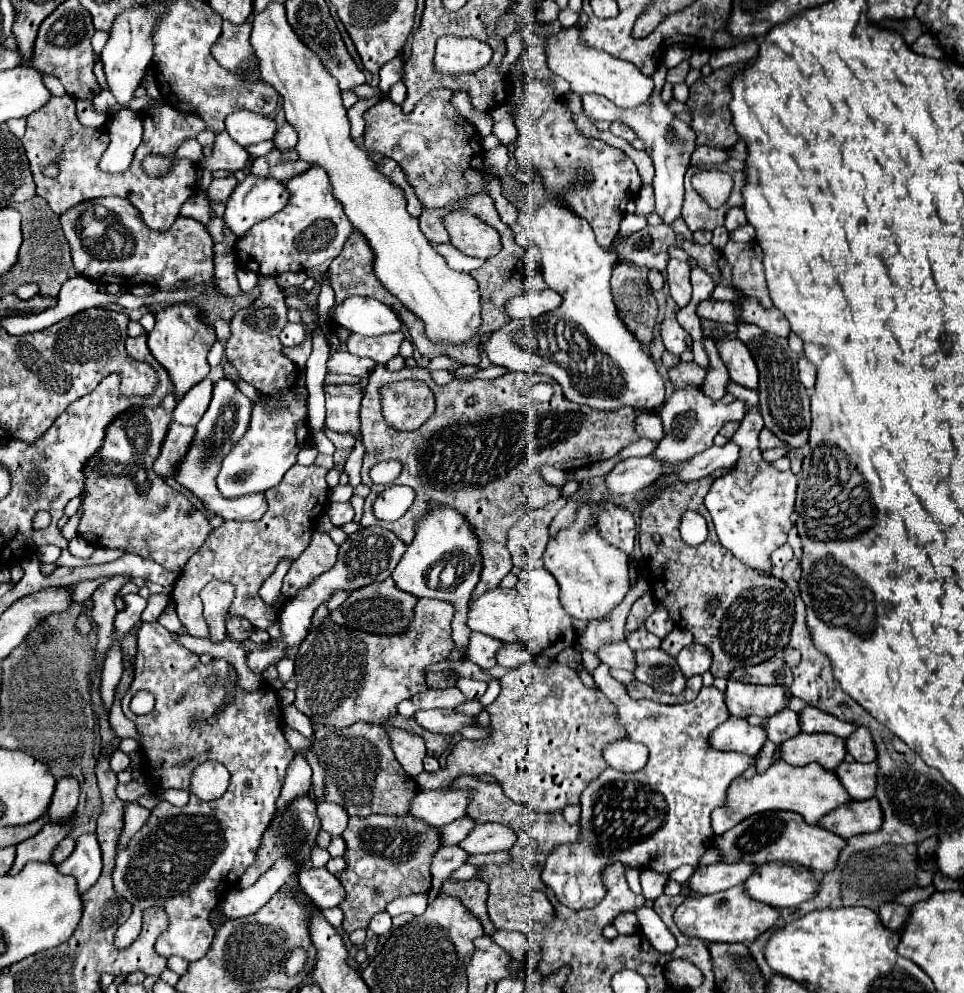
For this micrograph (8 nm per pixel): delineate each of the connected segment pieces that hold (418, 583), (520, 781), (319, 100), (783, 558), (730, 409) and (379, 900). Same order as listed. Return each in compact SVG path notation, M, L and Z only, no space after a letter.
M433 507L427 511L427 515L419 521L417 535L411 545L407 545L405 555L401 557L399 565L393 571L393 581L399 589L415 595L415 597L429 597L429 599L443 599L455 603L455 615L451 624L452 639L457 647L467 645L471 629L466 625L467 601L471 597L471 591L479 583L481 573L481 559L477 551L475 537L469 531L467 521L445 507Z
M525 663L509 671L499 681L501 695L485 707L491 715L491 737L487 741L459 741L447 757L447 765L443 769L439 769L437 773L423 771L415 777L419 789L429 791L449 787L459 775L489 773L501 783L505 795L511 801L521 803L531 811L553 813L563 811L567 805L579 805L579 797L587 789L587 785L607 769L607 763L603 759L605 745L623 739L623 729L615 727L615 707L611 707L609 699L601 691L585 687L575 671L559 663L555 663L549 673L539 671L533 663Z
M271 3L263 13L259 13L253 21L251 31L251 47L259 59L259 75L283 97L283 109L287 121L295 127L299 141L295 145L299 157L313 165L323 167L329 173L333 195L345 205L345 213L349 221L367 237L369 245L375 251L375 275L379 281L401 299L401 303L419 315L425 321L427 337L437 341L461 343L469 339L481 325L481 307L479 307L479 289L475 279L469 273L459 273L447 267L445 259L429 245L425 235L419 229L419 221L413 219L405 209L405 197L385 175L375 169L375 163L367 157L363 149L359 149L349 137L349 119L341 105L341 91L337 87L337 79L325 69L323 61L295 35L285 17L285 7L279 3Z
M785 543L785 545L781 545L775 553L773 553L773 565L777 567L777 569L781 569L787 561L791 561L793 559L793 549L791 549L791 545L789 543Z
M687 387L687 391L673 391L669 401L661 407L659 415L663 421L663 439L657 443L657 449L653 451L653 457L661 463L681 465L689 461L691 457L703 453L713 445L713 437L727 421L741 421L747 413L747 405L739 399L735 399L729 405L723 405L721 401L707 399L701 391L695 391L693 387Z
M371 815L371 817L351 817L347 831L343 831L347 851L343 855L347 869L337 875L347 891L341 911L345 913L343 929L353 933L355 929L365 929L371 915L385 911L387 903L397 897L425 895L431 891L431 859L441 843L441 829L415 819L413 815Z

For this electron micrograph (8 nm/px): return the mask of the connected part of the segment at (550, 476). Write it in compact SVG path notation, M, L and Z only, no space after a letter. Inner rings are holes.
M543 467L541 469L541 475L547 483L555 485L557 489L563 489L565 481L567 481L567 473L565 471L559 471L559 469L553 469L553 467Z

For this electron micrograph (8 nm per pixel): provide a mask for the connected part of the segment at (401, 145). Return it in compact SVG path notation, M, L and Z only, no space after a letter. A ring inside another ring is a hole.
M435 89L425 95L411 113L403 113L401 107L395 105L391 99L379 99L379 103L365 113L365 149L399 163L407 177L407 183L413 187L423 209L441 209L459 203L471 195L489 195L485 185L489 183L489 179L495 177L493 169L485 165L485 149L481 145L481 135L477 133L473 123L469 123L449 105L449 97L451 91Z

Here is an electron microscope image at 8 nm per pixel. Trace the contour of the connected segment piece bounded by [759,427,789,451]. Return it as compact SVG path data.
M763 427L763 431L761 431L761 435L759 435L759 449L763 451L763 449L771 449L771 447L787 447L789 449L789 445L785 443L785 441L781 441L777 435L773 435L767 427Z

